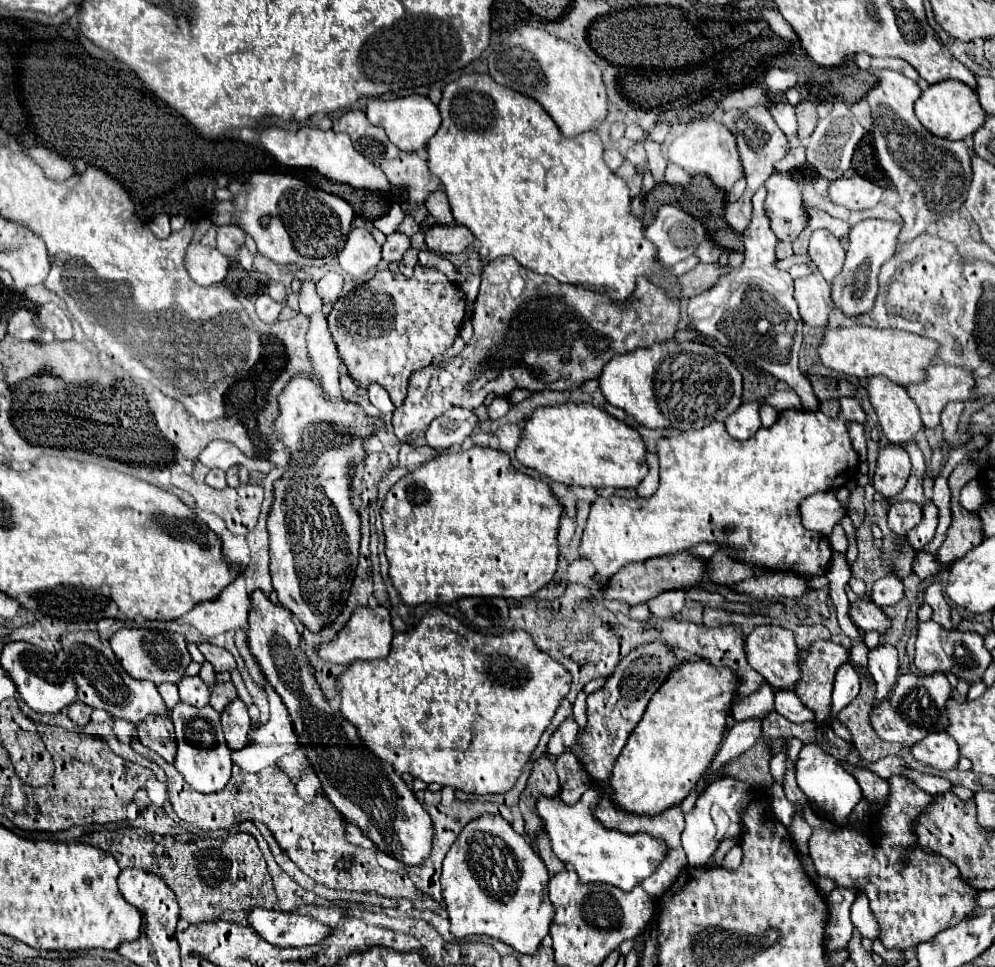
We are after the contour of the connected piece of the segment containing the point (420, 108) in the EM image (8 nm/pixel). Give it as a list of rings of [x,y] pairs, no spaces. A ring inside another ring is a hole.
[[[409,95],[393,101],[381,101],[381,99],[369,99],[365,115],[369,123],[383,127],[389,141],[395,143],[401,151],[417,151],[427,145],[427,141],[435,135],[435,131],[441,125],[441,115],[437,111],[437,105],[433,105],[423,95]]]

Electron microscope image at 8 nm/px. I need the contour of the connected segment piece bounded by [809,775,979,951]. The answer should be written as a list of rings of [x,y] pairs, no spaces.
[[[891,775],[887,779],[889,783],[889,797],[887,797],[887,803],[879,809],[877,817],[869,817],[869,823],[861,823],[859,827],[855,825],[845,825],[845,827],[839,827],[835,831],[829,831],[829,829],[813,829],[811,833],[811,839],[809,839],[809,857],[813,859],[815,863],[815,869],[819,873],[819,877],[825,877],[825,879],[833,879],[837,887],[847,887],[847,889],[855,889],[857,893],[863,893],[867,895],[869,899],[869,907],[873,911],[873,915],[877,917],[879,921],[879,939],[881,943],[885,945],[885,949],[899,949],[899,951],[905,951],[905,949],[915,949],[917,943],[923,943],[923,941],[929,941],[933,939],[933,935],[937,935],[939,931],[947,929],[947,927],[953,927],[957,923],[961,923],[961,919],[969,917],[975,907],[977,907],[977,895],[979,891],[969,887],[969,883],[965,883],[965,879],[961,879],[961,873],[957,871],[957,867],[953,867],[953,863],[949,863],[949,859],[941,859],[941,855],[925,855],[925,851],[921,851],[921,847],[917,847],[917,835],[913,835],[913,823],[917,823],[917,815],[921,815],[921,811],[925,811],[925,807],[933,805],[933,795],[919,789],[909,777],[905,775]]]

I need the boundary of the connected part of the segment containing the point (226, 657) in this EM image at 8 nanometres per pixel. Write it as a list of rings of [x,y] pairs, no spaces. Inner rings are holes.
[[[201,643],[199,645],[199,651],[205,655],[205,659],[213,665],[215,671],[231,671],[235,669],[235,659],[229,651],[217,647],[217,645],[211,645],[211,643]]]

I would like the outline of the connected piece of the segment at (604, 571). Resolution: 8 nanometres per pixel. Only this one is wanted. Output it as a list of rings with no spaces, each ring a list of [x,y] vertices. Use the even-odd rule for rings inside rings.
[[[847,397],[847,399],[841,399],[841,415],[837,419],[827,419],[821,411],[817,413],[809,413],[809,411],[799,411],[799,409],[791,409],[791,411],[783,411],[777,419],[777,423],[769,429],[761,427],[753,437],[745,439],[745,441],[737,441],[733,439],[727,431],[725,431],[725,425],[723,423],[711,423],[699,431],[685,431],[685,433],[679,433],[675,437],[663,437],[657,441],[657,457],[659,457],[659,465],[661,465],[661,471],[659,471],[659,489],[655,491],[655,495],[651,497],[635,497],[635,499],[623,499],[623,497],[603,497],[599,495],[595,501],[593,501],[593,507],[591,507],[591,513],[587,517],[587,523],[585,523],[585,531],[583,531],[583,537],[581,537],[581,545],[579,545],[579,555],[581,559],[587,559],[595,565],[595,583],[597,587],[593,589],[593,593],[601,591],[601,587],[605,587],[605,583],[609,583],[609,575],[615,575],[621,567],[625,567],[625,563],[639,563],[639,561],[645,561],[645,559],[653,559],[657,555],[669,555],[669,553],[679,553],[679,551],[689,551],[691,547],[699,545],[699,543],[705,543],[705,541],[715,541],[715,543],[727,543],[727,545],[733,545],[737,549],[741,549],[741,559],[747,561],[747,563],[753,563],[753,565],[759,565],[759,567],[765,567],[765,569],[777,569],[777,571],[795,571],[799,575],[821,575],[827,565],[829,565],[829,559],[831,559],[831,545],[827,541],[825,535],[811,535],[811,531],[807,531],[801,523],[799,523],[799,503],[801,499],[813,495],[813,493],[819,493],[819,491],[829,491],[829,483],[833,485],[833,489],[837,487],[843,487],[847,481],[849,481],[849,471],[851,471],[851,477],[857,473],[857,467],[859,467],[859,457],[855,453],[855,449],[851,447],[851,439],[847,435],[847,423],[849,421],[857,421],[857,423],[863,423],[865,421],[865,413],[861,411],[859,403],[853,399],[853,397]]]

